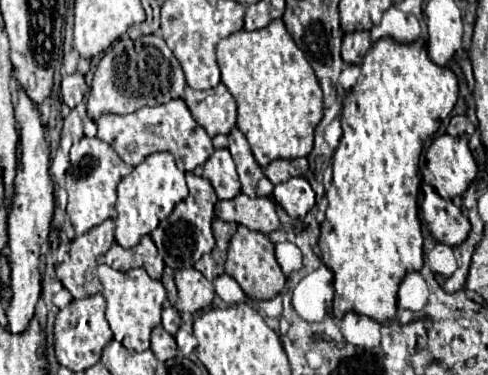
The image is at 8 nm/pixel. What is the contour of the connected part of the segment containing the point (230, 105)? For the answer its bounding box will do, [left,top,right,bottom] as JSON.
[184,83,236,137]

